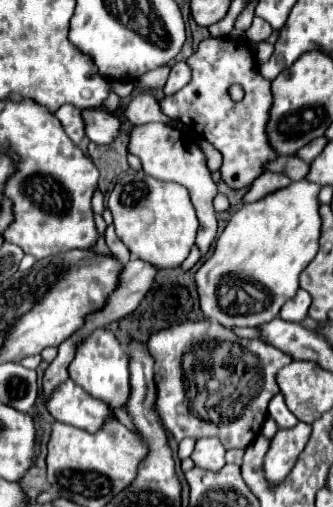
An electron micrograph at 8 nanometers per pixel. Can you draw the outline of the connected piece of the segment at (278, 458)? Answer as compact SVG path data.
M298 422L294 428L278 430L270 438L270 448L264 456L264 476L270 484L280 484L284 476L294 468L298 454L306 448L310 438L310 424Z

